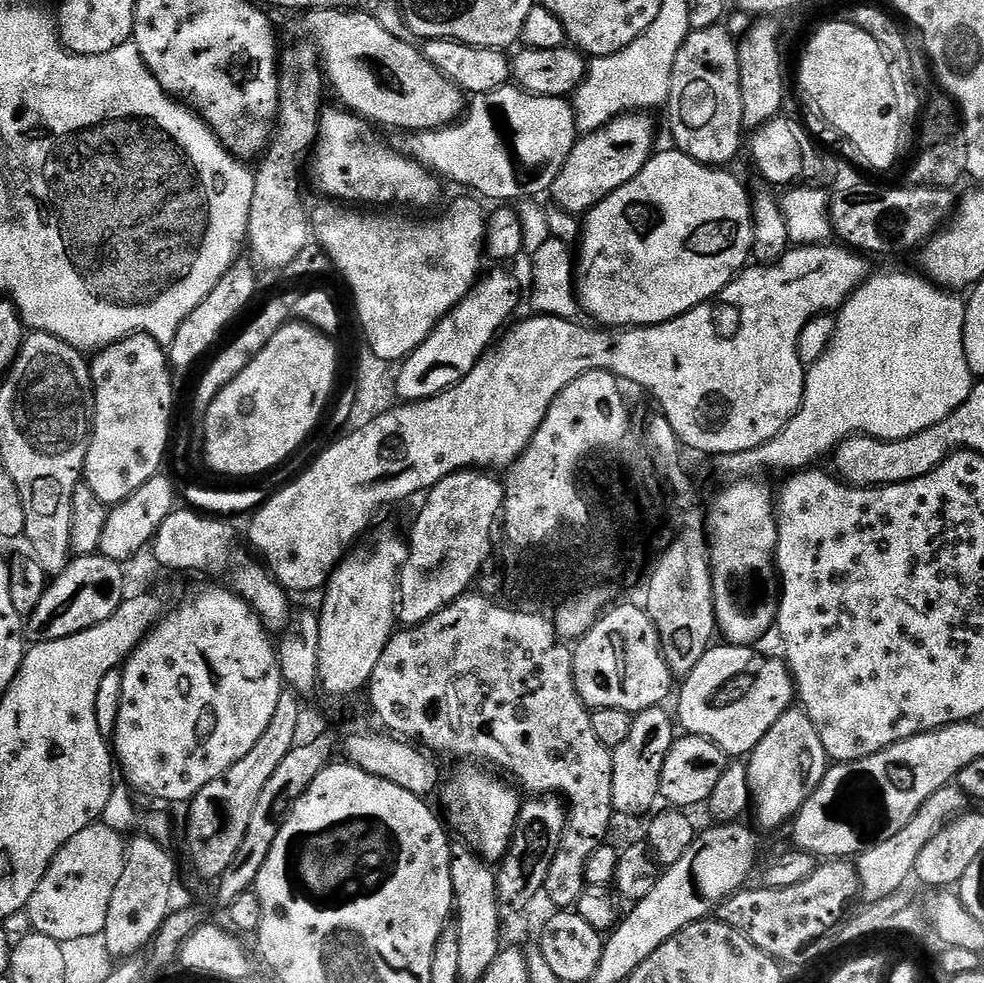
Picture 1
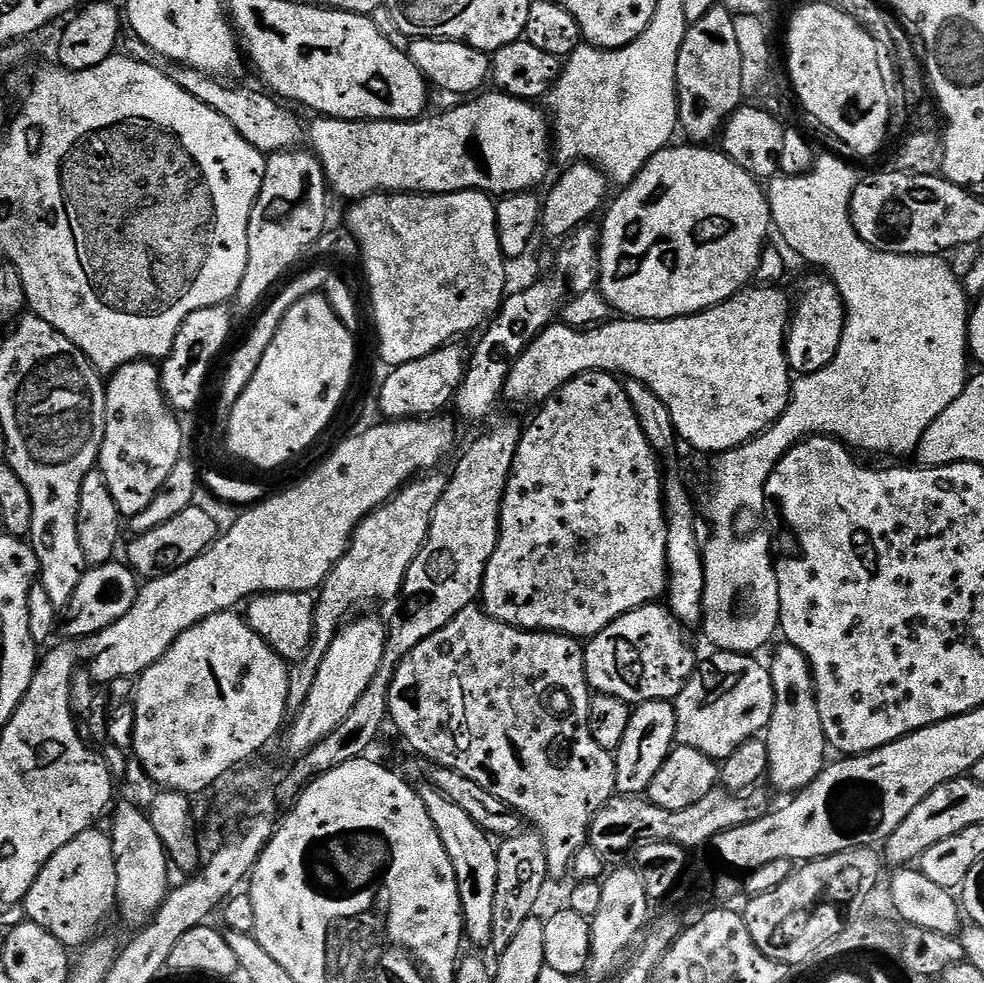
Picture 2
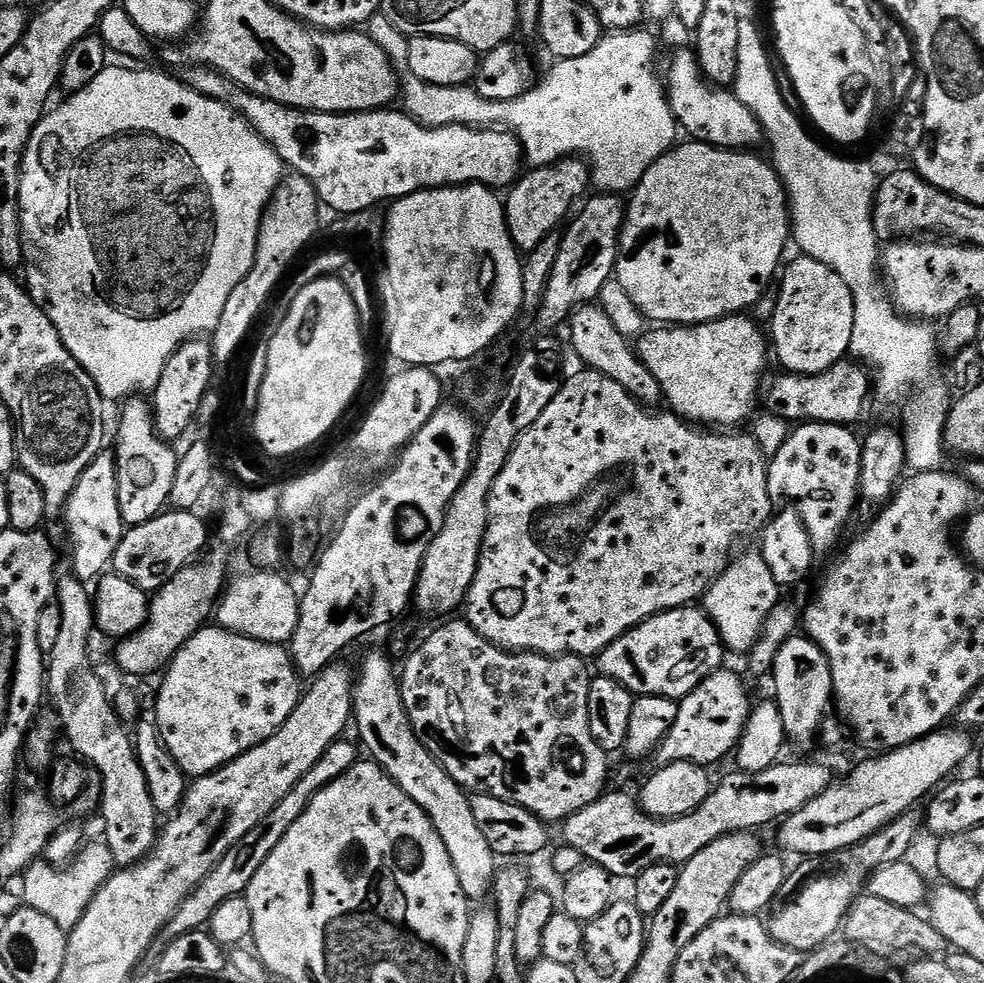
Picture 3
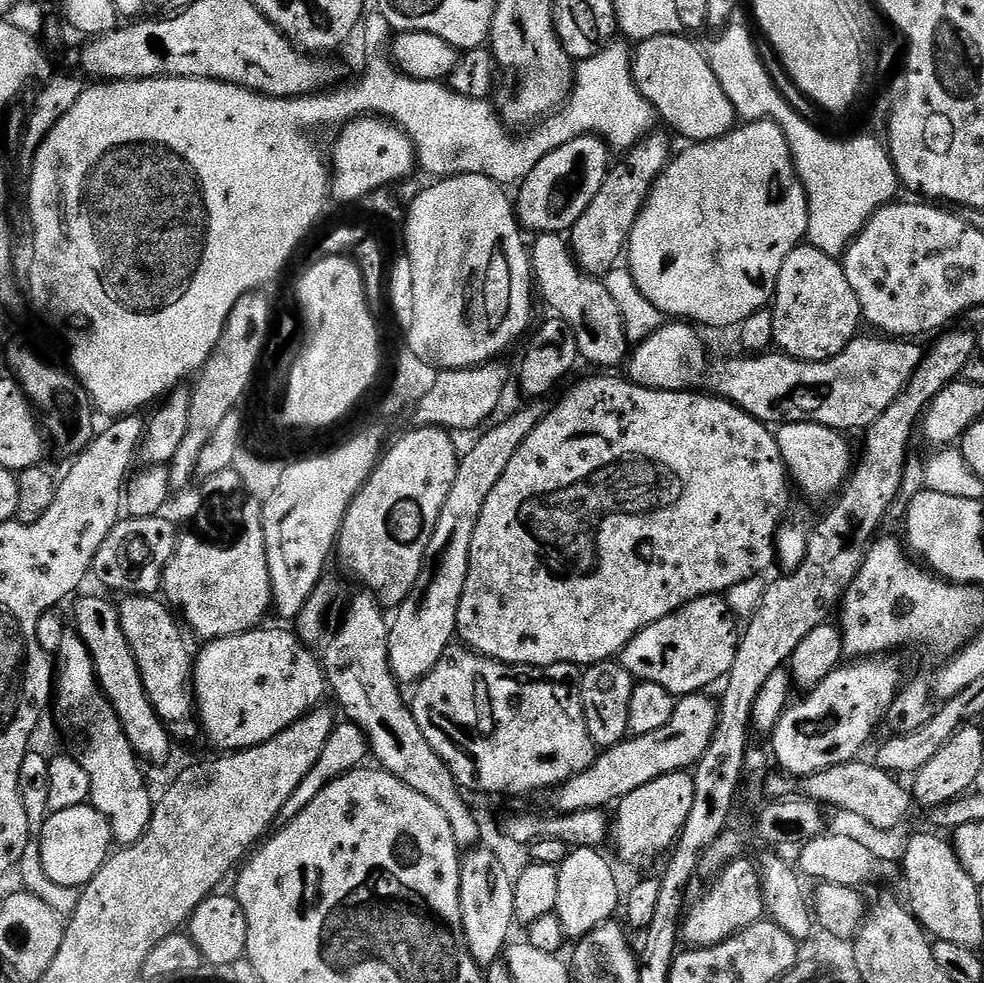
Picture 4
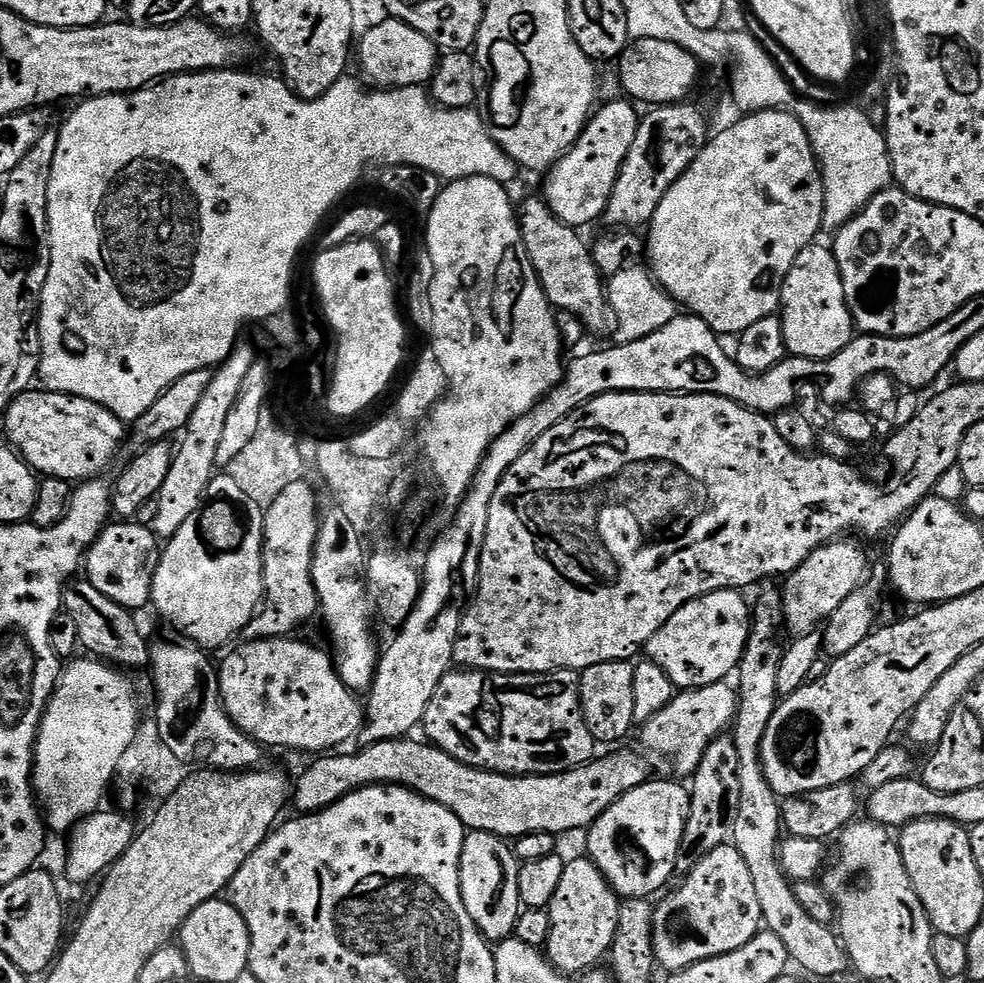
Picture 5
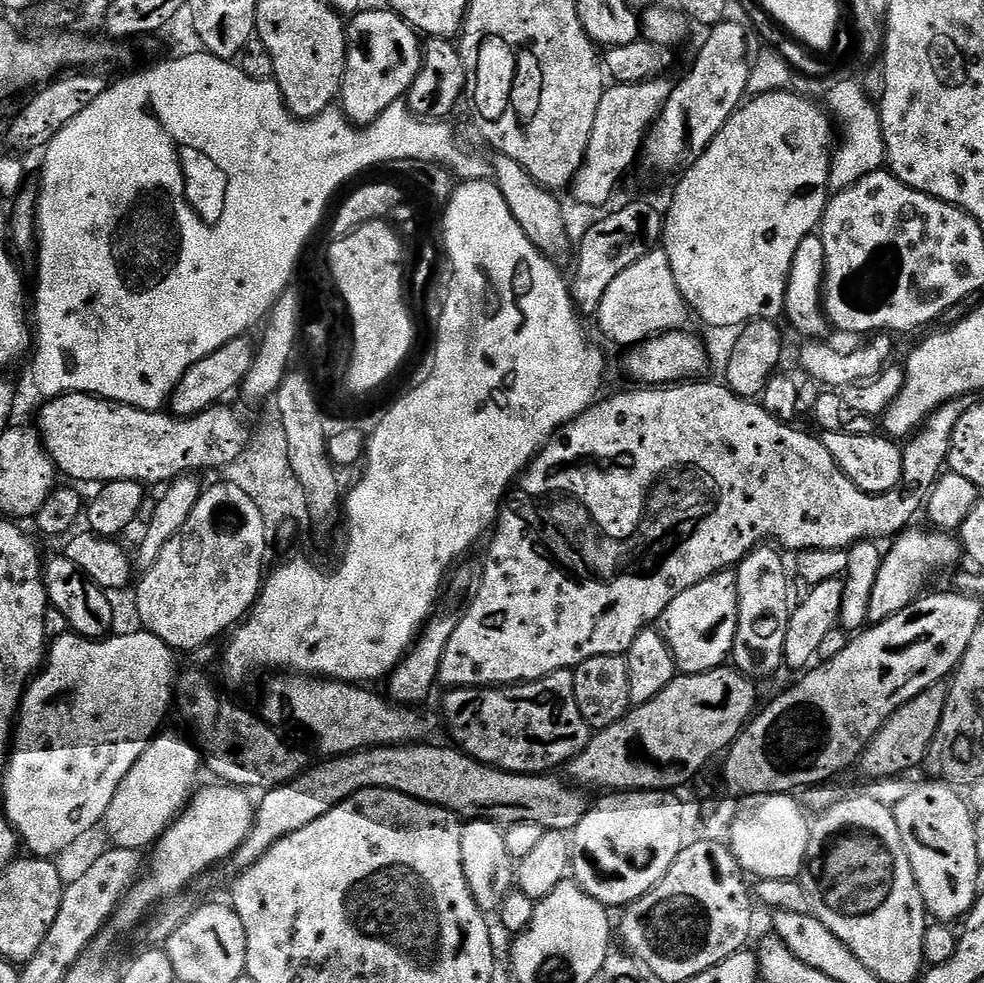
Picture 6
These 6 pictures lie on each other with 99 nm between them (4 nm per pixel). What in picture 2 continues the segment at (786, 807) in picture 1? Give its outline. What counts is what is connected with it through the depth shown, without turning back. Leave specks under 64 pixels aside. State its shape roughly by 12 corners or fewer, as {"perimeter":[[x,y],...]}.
{"perimeter":[[787,642],[770,663],[776,705],[767,779],[795,794],[824,771],[830,745],[816,682]]}

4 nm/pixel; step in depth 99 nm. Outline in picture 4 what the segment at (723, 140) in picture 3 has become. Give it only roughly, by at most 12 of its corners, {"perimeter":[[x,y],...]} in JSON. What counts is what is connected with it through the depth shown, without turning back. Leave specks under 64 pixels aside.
{"perimeter":[[684,34],[646,38],[632,77],[688,142],[738,117],[712,61]]}

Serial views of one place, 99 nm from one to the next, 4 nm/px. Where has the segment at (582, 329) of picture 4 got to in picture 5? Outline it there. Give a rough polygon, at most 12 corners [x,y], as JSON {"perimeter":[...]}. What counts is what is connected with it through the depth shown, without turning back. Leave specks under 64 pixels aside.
{"perimeter":[[540,198],[518,208],[553,309],[609,331],[606,284],[581,233]]}

